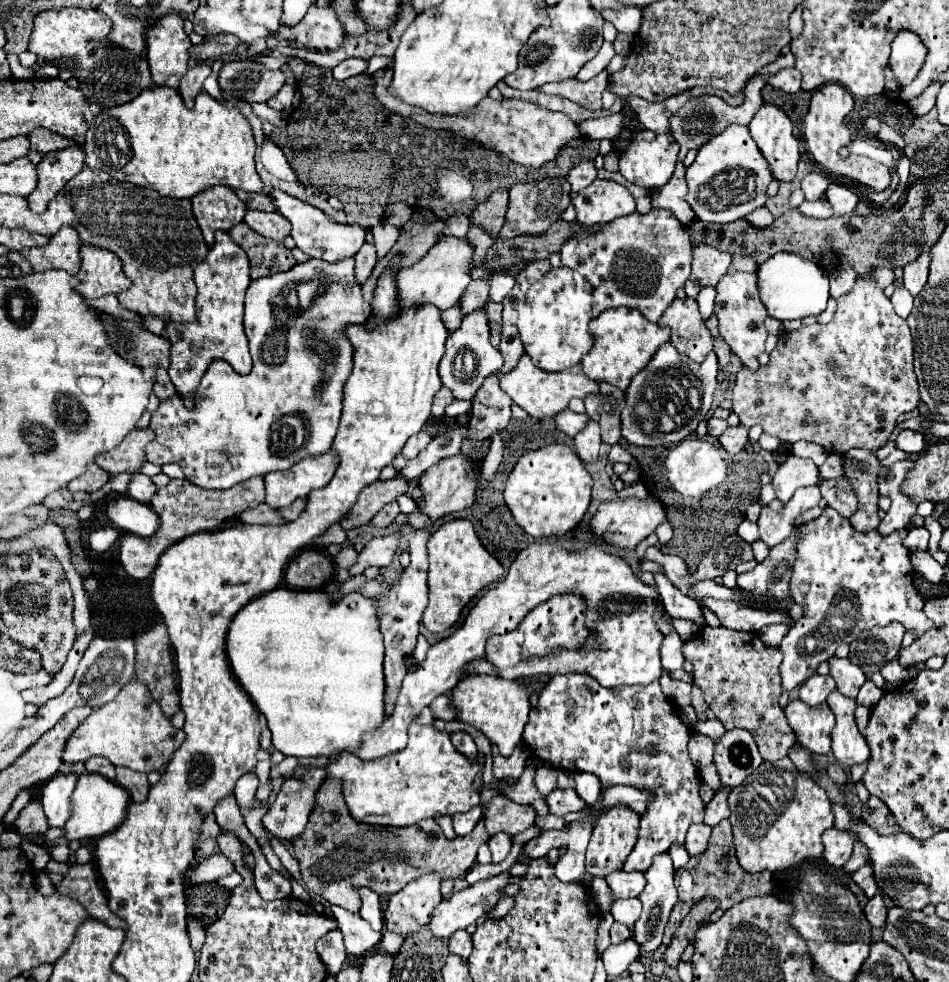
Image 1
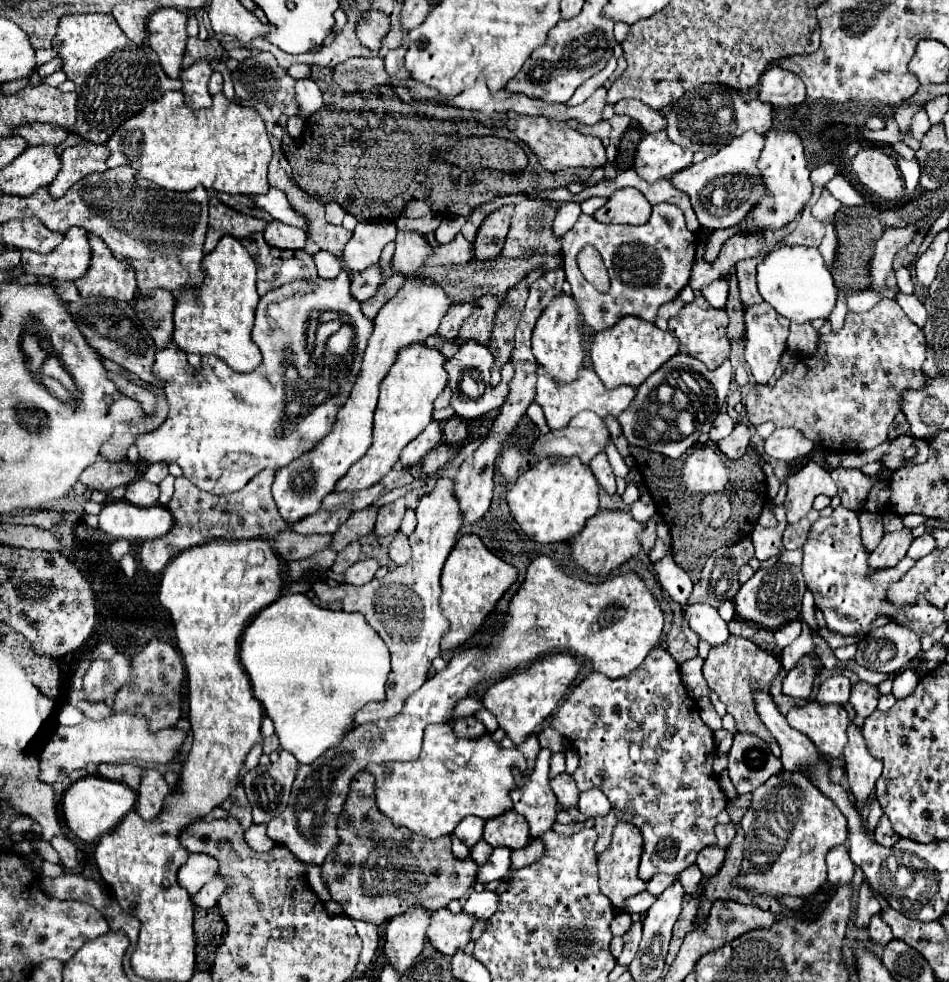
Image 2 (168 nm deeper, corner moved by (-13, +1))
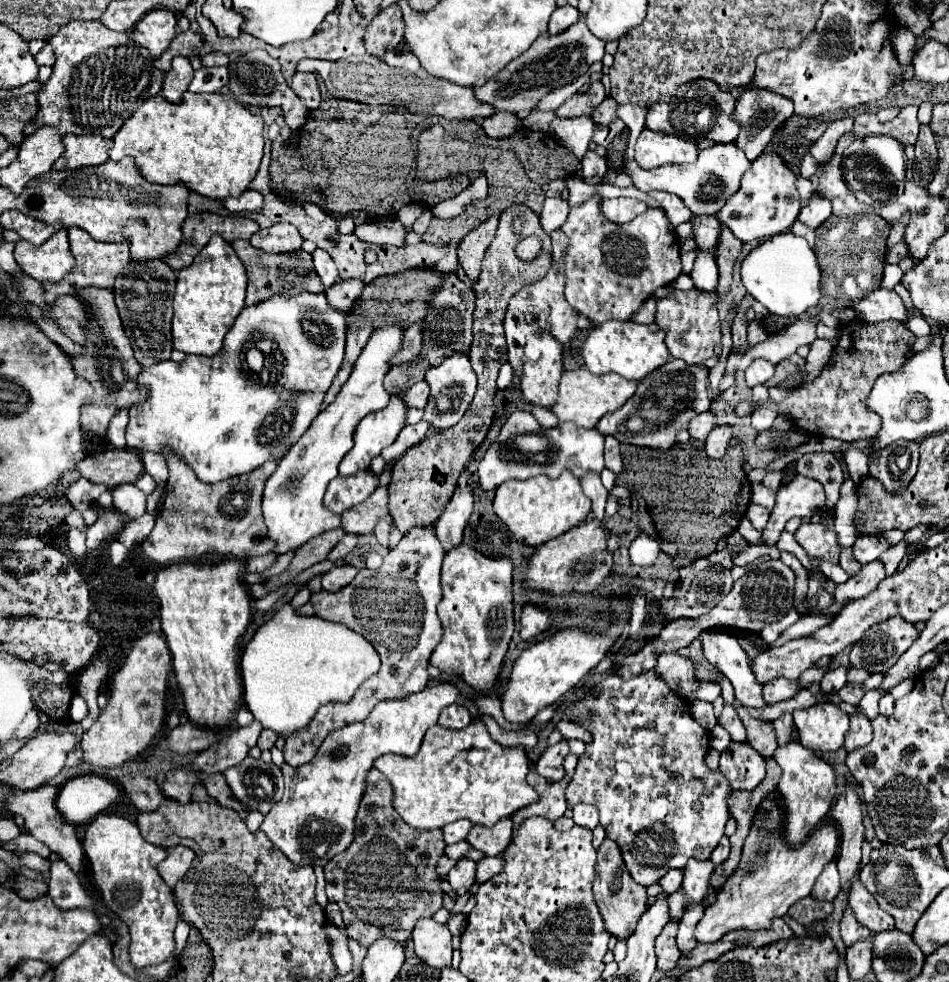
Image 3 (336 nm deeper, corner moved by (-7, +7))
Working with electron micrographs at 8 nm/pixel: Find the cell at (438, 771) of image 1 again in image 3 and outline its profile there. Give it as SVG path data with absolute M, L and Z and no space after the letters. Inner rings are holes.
M480 719L462 731L434 725L426 731L418 755L382 755L374 767L380 769L394 787L394 809L416 829L442 829L446 823L458 819L492 827L498 819L512 817L518 809L540 799L526 783L526 751L522 747L498 745Z

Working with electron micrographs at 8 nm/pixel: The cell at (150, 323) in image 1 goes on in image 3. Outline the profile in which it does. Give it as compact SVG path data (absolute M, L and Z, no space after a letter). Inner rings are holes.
M300 293L298 297L276 295L264 303L244 307L236 323L228 331L222 351L218 355L214 357L186 355L182 363L160 361L148 369L142 369L138 385L148 389L148 397L130 407L130 421L126 427L128 447L142 453L142 451L156 451L160 449L160 445L170 445L194 469L198 479L206 483L218 483L228 477L250 473L268 459L282 459L290 451L290 447L302 437L302 433L310 427L310 421L318 415L322 399L342 365L346 345L344 319L346 317L342 313L334 311L328 305L324 293L320 295ZM312 313L318 313L318 317L322 319L322 325L319 326L325 329L328 327L332 341L316 343L314 337L302 327L302 321ZM256 339L274 339L280 345L280 349L284 349L286 361L282 365L280 383L270 381L268 385L260 385L256 379L246 379L246 375L242 373L242 353ZM278 399L286 401L288 405L278 405ZM284 407L292 407L292 421L282 421L280 411Z

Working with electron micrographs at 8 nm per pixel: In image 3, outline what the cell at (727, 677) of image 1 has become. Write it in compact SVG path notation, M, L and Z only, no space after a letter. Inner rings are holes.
M736 701L736 711L742 717L742 723L744 723L746 731L748 731L748 743L758 753L762 753L762 757L770 757L776 751L776 747L778 747L772 723L764 723L764 721L758 721L758 719L750 717L746 713L746 709L740 705L740 701Z

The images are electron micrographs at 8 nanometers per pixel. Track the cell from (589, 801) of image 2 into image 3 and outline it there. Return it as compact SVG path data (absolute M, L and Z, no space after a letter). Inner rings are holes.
M580 803L574 809L574 823L580 825L580 827L586 827L586 829L594 829L598 825L598 809L594 805L586 805L586 803Z

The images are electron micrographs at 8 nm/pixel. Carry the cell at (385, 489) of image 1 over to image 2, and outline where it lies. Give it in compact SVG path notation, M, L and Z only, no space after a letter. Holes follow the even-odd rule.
M370 505L370 507L366 507L366 509L360 509L360 511L352 513L352 515L348 517L348 521L344 521L344 525L334 533L332 549L342 551L348 543L358 541L360 537L372 533L378 511L380 511L380 507Z

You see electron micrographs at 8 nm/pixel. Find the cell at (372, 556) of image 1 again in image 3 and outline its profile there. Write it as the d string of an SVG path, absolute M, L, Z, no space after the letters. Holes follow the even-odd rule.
M334 565L330 571L324 573L322 577L322 589L324 591L338 591L342 587L346 587L354 577L356 577L356 569L354 567L348 567L348 565Z

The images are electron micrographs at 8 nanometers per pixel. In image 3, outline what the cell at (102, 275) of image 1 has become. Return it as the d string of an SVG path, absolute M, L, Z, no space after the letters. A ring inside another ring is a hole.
M68 229L68 241L70 241L70 251L76 257L76 265L70 271L70 275L66 275L62 281L42 285L44 287L44 303L54 301L60 295L70 295L86 285L112 287L118 273L122 273L124 265L128 265L130 262L130 241L128 239L124 243L102 243L102 241L94 241L82 229Z

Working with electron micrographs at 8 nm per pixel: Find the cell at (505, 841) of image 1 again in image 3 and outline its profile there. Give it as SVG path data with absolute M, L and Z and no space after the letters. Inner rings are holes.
M460 859L446 875L446 879L452 885L452 889L460 889L460 887L470 889L476 881L476 863L470 859Z

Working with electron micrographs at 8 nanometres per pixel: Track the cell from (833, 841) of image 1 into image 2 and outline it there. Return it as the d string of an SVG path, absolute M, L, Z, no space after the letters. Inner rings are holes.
M844 845L832 847L826 861L828 861L828 881L832 885L842 885L842 883L852 879L856 865L852 863L852 859L848 855L848 849Z

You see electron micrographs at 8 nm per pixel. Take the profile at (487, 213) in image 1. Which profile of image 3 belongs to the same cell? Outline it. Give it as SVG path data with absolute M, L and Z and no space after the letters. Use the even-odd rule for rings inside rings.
M490 217L478 229L468 233L468 237L462 239L462 243L458 245L458 261L472 283L476 283L480 275L480 263L484 259L488 245L494 239L496 227L498 227L498 217Z

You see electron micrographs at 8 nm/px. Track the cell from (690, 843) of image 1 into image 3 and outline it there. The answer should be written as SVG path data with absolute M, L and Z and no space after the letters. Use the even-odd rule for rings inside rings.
M696 859L688 861L684 869L682 887L668 897L670 921L680 921L688 905L700 903L706 897L712 871L714 871L714 865L710 861L696 861Z

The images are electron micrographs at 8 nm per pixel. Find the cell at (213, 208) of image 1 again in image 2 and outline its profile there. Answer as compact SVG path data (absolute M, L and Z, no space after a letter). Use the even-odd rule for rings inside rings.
M212 197L210 199L210 223L208 223L208 235L206 235L204 249L206 253L210 253L224 235L242 239L250 233L262 231L264 225L266 221L228 209L228 205L224 205L218 197Z

